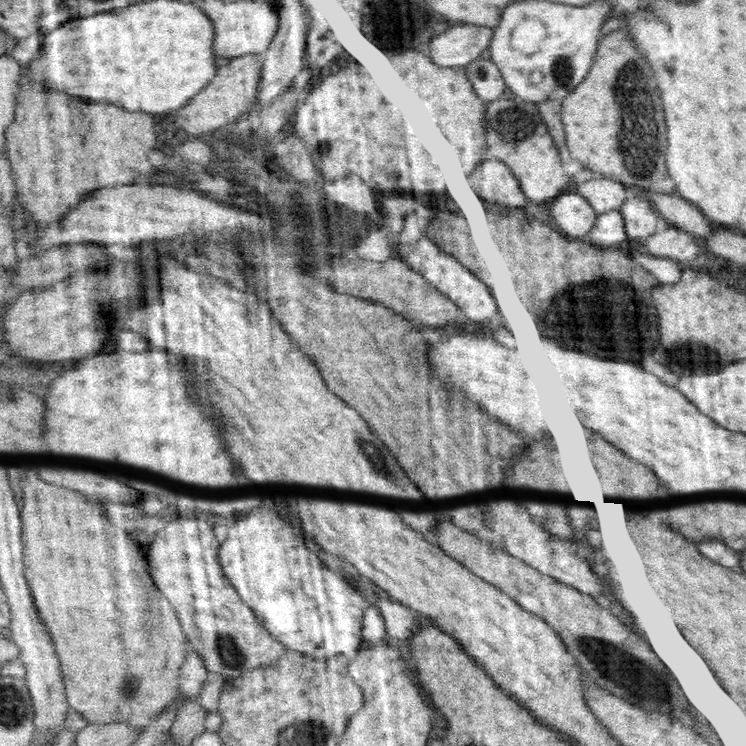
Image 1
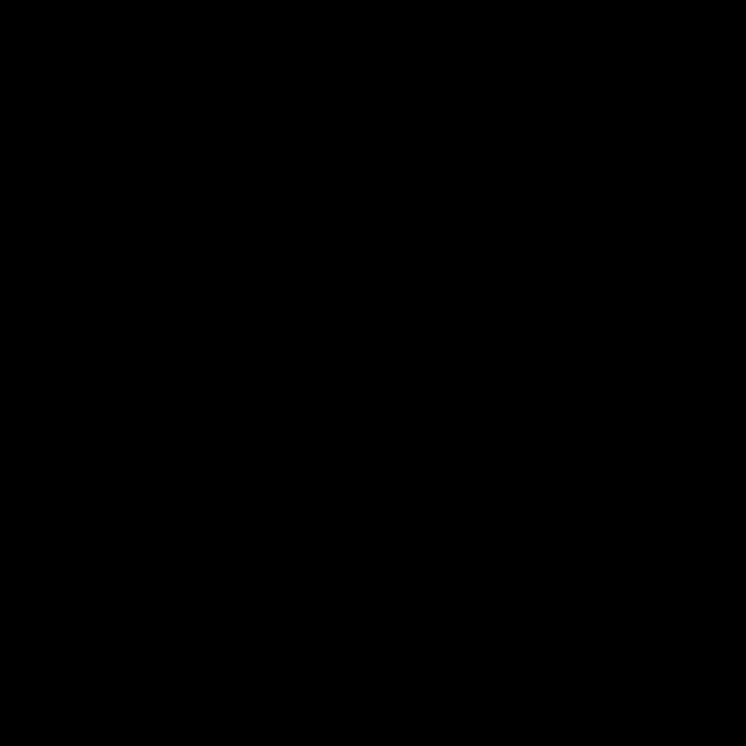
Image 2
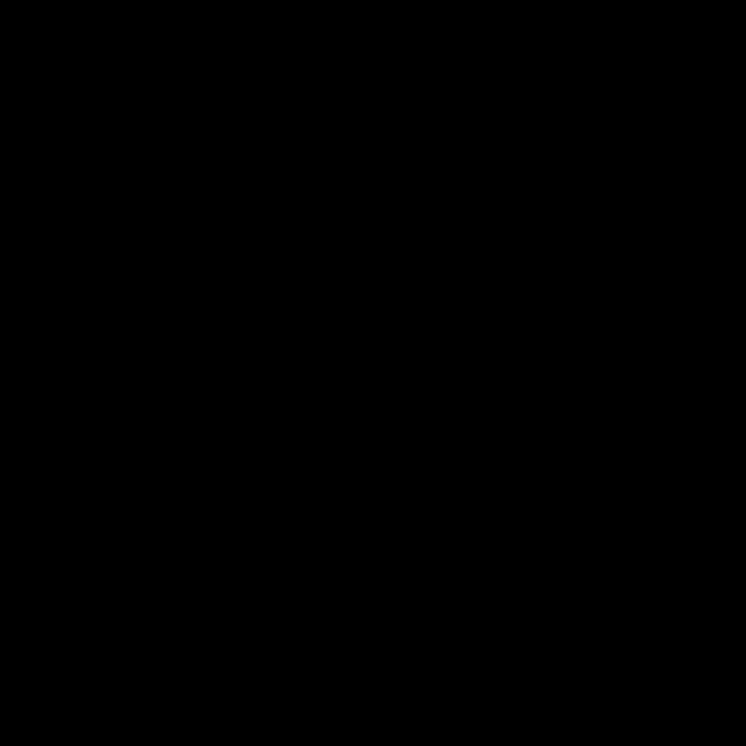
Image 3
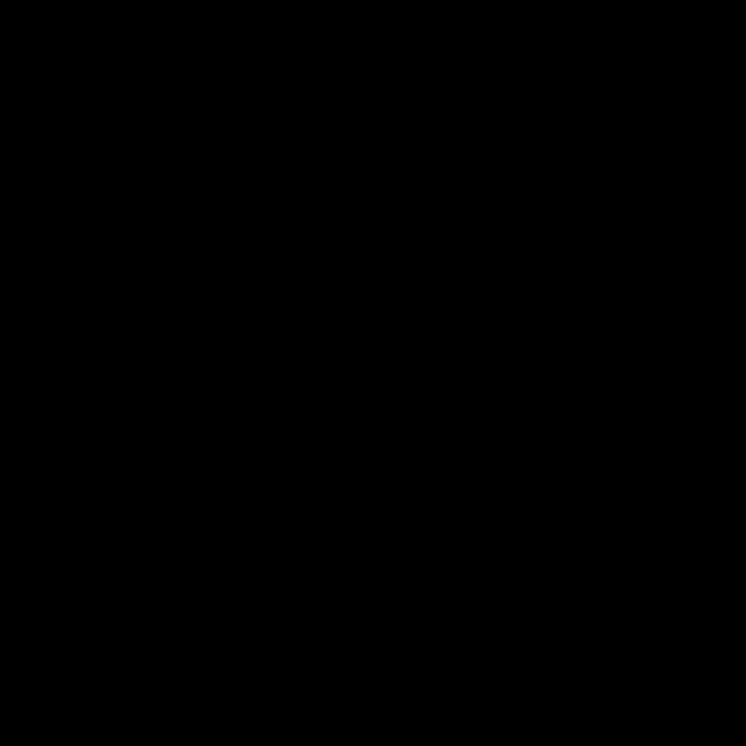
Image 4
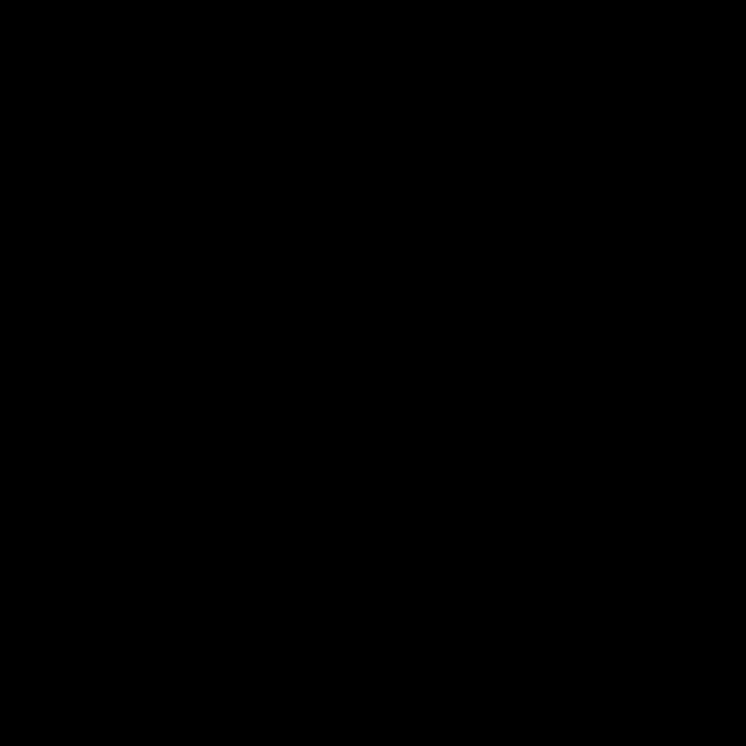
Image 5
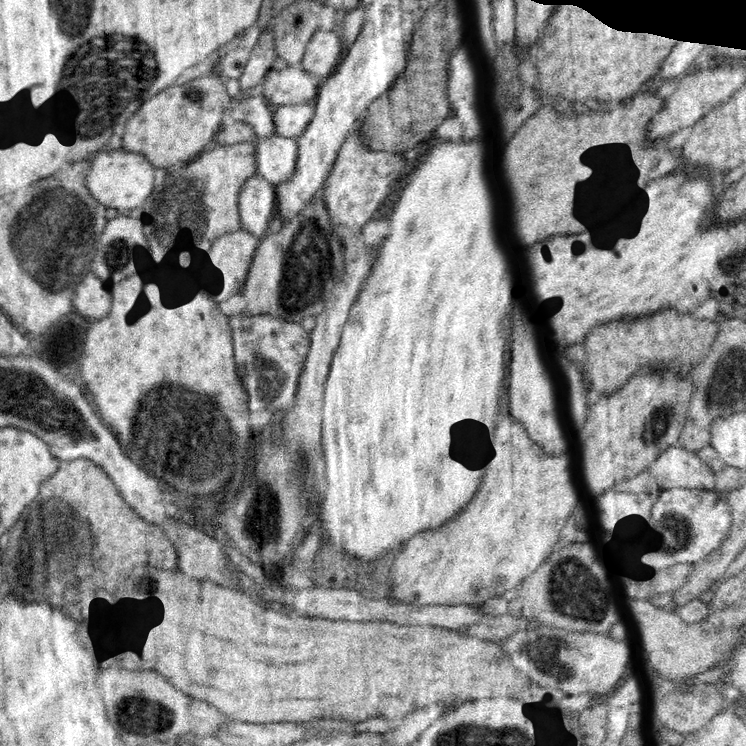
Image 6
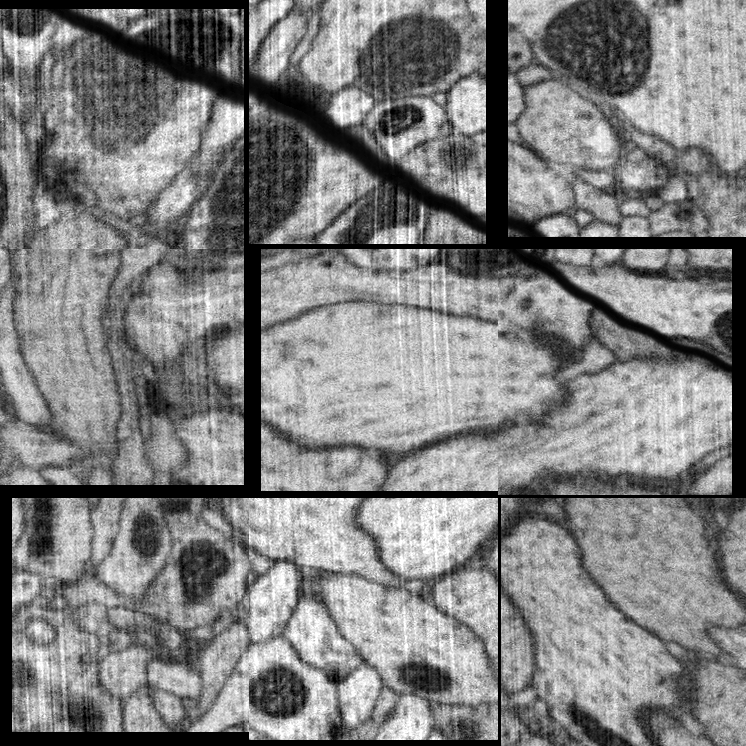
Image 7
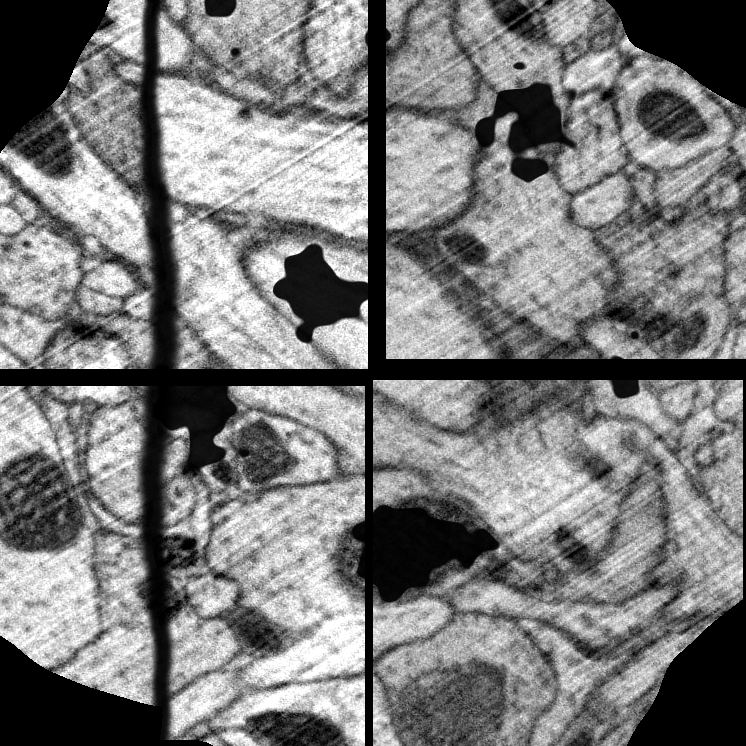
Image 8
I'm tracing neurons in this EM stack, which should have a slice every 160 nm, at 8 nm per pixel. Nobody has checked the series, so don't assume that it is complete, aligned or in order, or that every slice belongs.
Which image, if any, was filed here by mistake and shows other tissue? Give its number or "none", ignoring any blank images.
none

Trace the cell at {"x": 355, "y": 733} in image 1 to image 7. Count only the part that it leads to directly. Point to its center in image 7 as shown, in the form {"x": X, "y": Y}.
{"x": 475, "y": 597}

